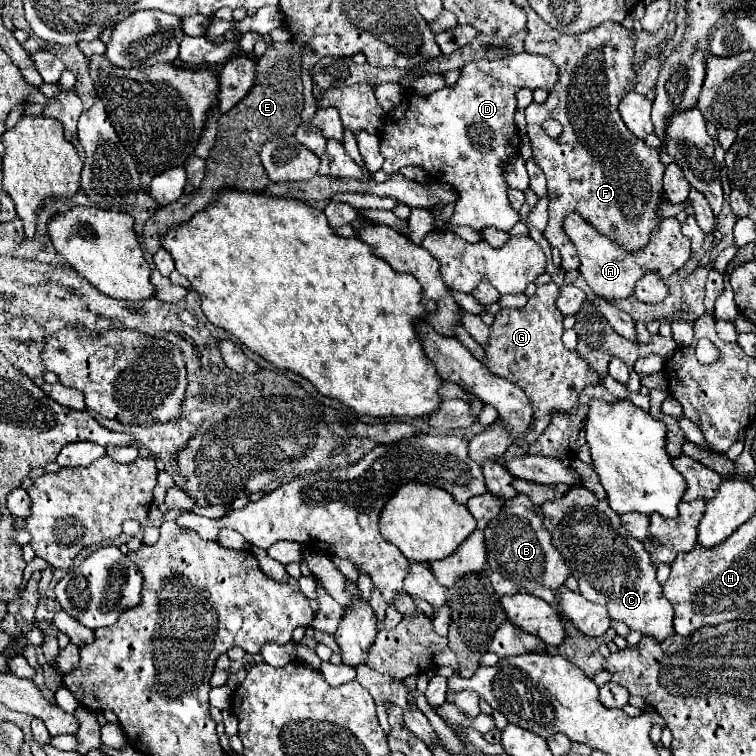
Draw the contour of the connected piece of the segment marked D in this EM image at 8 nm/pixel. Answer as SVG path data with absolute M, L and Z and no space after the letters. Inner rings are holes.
M528 52L512 54L500 60L474 60L462 68L462 76L454 86L432 92L430 96L420 96L414 92L406 92L402 104L386 114L384 126L378 134L380 138L380 154L384 156L382 170L386 174L398 172L404 166L420 166L432 178L440 178L444 184L450 184L458 190L460 198L456 202L454 214L450 218L452 226L470 226L474 230L494 226L498 230L512 230L516 222L520 222L520 214L512 210L506 196L506 182L502 176L502 162L510 156L518 154L518 128L514 124L516 112L516 92L524 86L552 90L556 84L558 70L550 58L532 56Z

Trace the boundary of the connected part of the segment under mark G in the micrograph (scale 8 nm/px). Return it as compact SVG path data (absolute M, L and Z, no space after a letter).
M550 282L546 286L538 286L536 296L528 300L528 306L522 310L502 308L496 314L494 324L490 326L490 342L484 350L484 366L506 380L514 380L526 396L530 398L534 415L528 430L518 438L512 438L504 426L504 420L498 418L490 424L482 434L470 440L472 458L482 464L486 458L502 458L502 454L514 444L518 448L532 446L544 428L550 422L552 412L566 412L578 402L578 394L592 384L598 384L598 374L590 370L590 366L572 350L566 350L562 344L562 320L564 316L556 308L556 300L560 296L560 286Z

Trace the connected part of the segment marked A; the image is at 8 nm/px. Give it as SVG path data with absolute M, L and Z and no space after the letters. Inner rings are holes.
M570 212L564 218L564 232L572 240L572 244L578 250L580 258L580 274L586 278L588 286L594 290L596 296L612 300L612 298L628 298L634 294L634 284L646 274L648 270L660 272L660 276L666 280L670 274L680 270L688 258L690 258L690 240L682 236L680 232L680 222L676 218L666 218L662 224L652 232L650 242L636 250L636 252L626 252L622 246L616 246L614 240L608 236L596 232L592 224L588 224L580 214Z

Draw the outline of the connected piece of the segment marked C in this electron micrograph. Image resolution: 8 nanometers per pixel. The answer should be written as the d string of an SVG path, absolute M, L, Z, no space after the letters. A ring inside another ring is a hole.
M574 486L574 488L570 488L562 498L546 500L538 510L540 510L540 514L542 514L542 526L544 526L544 530L548 530L548 532L552 534L552 544L560 550L560 554L562 554L562 558L566 560L566 564L568 564L572 576L580 578L580 580L578 580L578 582L580 582L580 594L582 594L586 600L590 600L590 602L598 602L598 604L606 606L608 616L610 616L612 620L620 620L620 622L624 622L628 628L632 628L632 630L640 630L644 636L654 636L656 640L664 640L666 636L674 634L674 626L672 626L672 604L666 600L666 596L662 594L662 584L656 580L656 566L654 566L654 562L652 562L648 550L644 548L644 544L628 534L628 530L626 530L624 524L620 522L620 514L616 514L616 512L608 506L608 500L606 500L606 498L604 498L604 500L598 500L598 498L596 498L590 490L586 490L584 486Z

